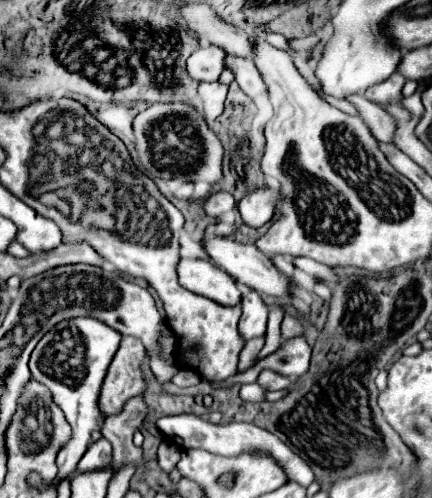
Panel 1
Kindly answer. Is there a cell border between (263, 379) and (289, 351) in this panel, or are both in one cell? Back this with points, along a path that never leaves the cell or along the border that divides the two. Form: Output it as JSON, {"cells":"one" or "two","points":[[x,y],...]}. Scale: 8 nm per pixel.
{"cells":"two","points":[[262,370],[273,370],[274,372],[281,374],[282,376],[287,376],[289,379],[293,381]]}

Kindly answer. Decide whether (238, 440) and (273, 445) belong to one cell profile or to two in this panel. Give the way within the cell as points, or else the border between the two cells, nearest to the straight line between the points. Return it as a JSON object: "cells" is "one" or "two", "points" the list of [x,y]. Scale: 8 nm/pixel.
{"cells":"one","points":[[255,439]]}

